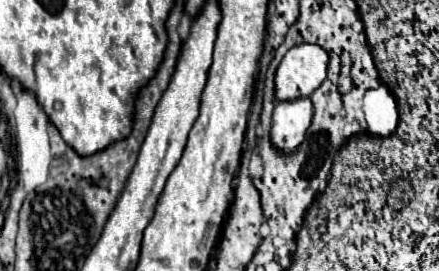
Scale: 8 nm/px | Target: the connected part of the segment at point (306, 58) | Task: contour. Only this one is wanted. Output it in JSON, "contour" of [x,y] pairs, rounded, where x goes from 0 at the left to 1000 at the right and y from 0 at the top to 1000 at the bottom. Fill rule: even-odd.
{"contour":[[[681,159],[663,173],[626,277],[626,365],[704,358],[745,284],[749,203],[718,159]]]}

